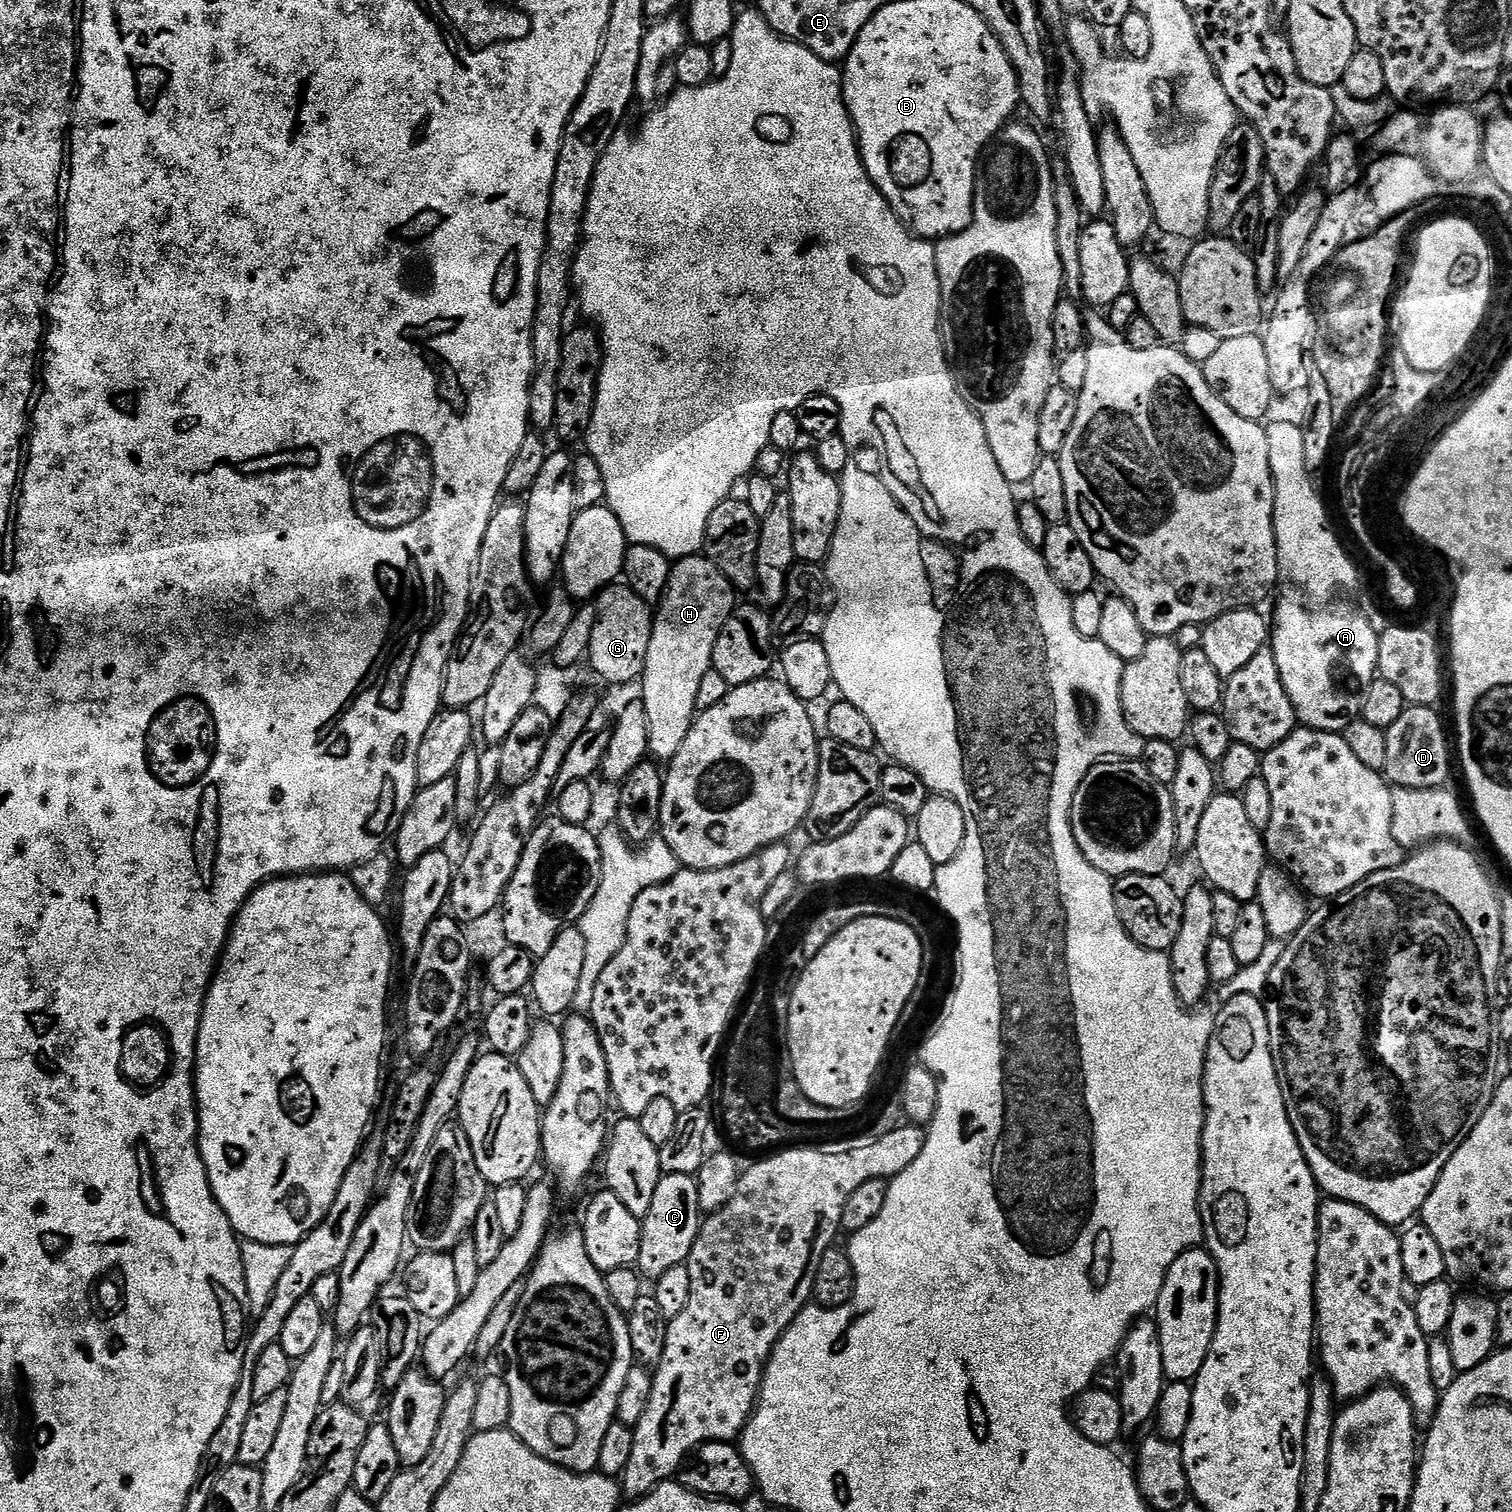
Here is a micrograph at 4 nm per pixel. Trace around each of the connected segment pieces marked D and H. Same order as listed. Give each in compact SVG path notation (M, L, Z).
M1432 706L1405 707L1402 718L1386 730L1386 766L1383 777L1389 785L1410 790L1443 788L1454 768L1454 756L1448 753L1444 720Z
M683 556L673 563L668 589L654 612L650 650L642 677L648 750L657 761L672 760L682 750L686 734L690 734L692 721L698 715L698 690L703 676L712 668L714 642L718 642L722 626L726 626L732 609L737 607L736 596L737 589L707 556Z

